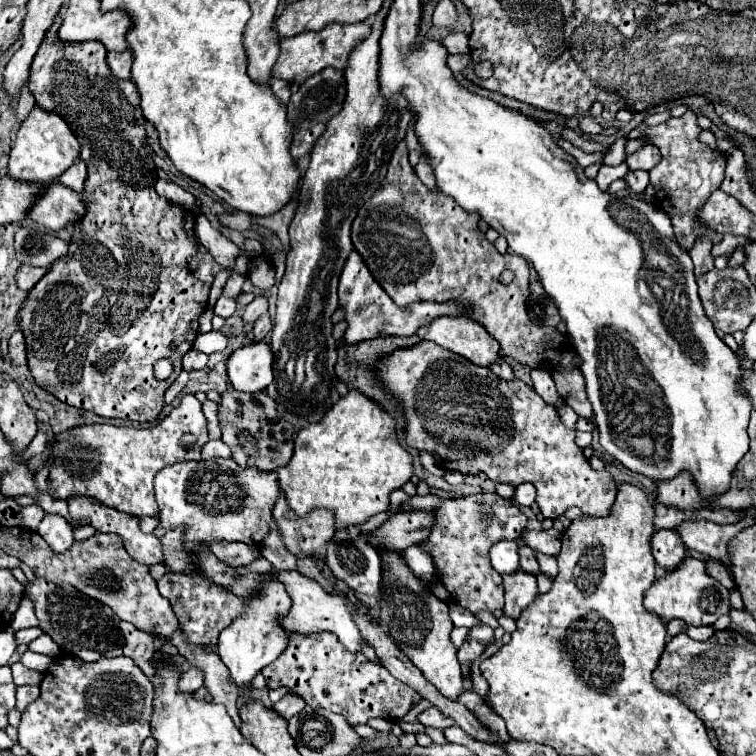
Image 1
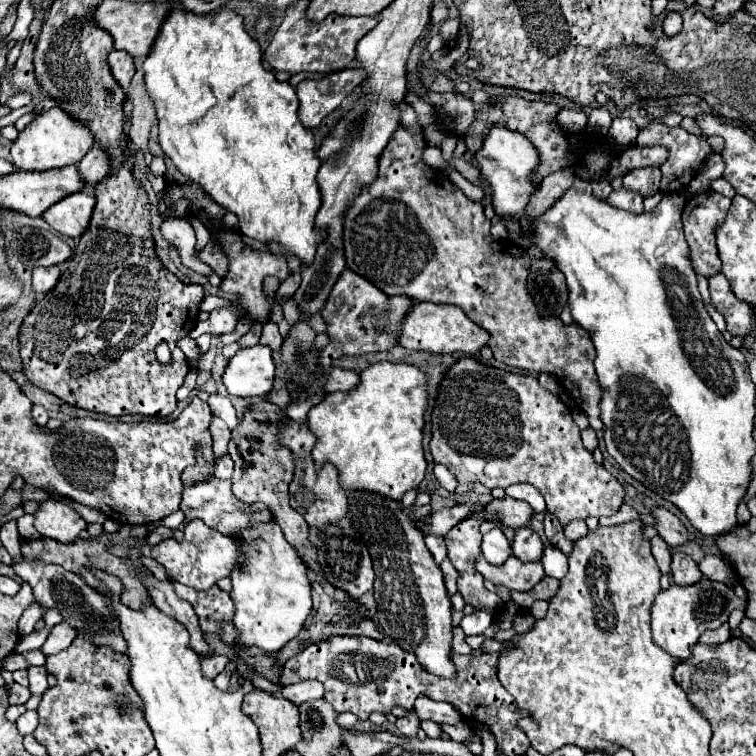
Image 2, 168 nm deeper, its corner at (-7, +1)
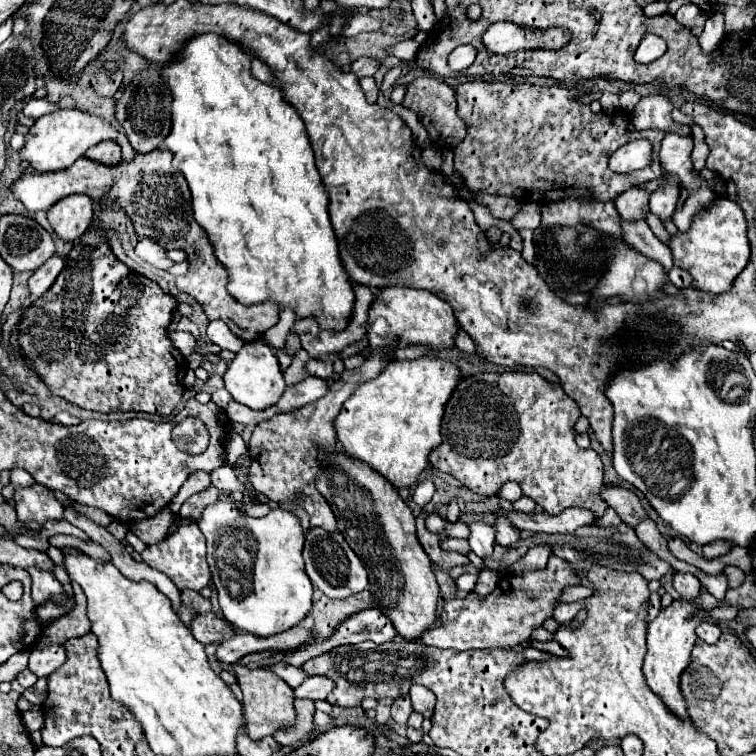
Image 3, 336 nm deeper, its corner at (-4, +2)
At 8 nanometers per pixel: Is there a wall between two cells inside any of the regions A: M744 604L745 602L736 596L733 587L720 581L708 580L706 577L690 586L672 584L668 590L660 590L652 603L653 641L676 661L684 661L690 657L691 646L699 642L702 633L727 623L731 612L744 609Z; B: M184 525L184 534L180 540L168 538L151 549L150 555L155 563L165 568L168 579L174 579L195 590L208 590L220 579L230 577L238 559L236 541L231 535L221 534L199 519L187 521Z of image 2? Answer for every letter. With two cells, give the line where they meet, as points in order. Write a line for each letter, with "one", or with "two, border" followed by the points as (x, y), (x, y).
A: one
B: one

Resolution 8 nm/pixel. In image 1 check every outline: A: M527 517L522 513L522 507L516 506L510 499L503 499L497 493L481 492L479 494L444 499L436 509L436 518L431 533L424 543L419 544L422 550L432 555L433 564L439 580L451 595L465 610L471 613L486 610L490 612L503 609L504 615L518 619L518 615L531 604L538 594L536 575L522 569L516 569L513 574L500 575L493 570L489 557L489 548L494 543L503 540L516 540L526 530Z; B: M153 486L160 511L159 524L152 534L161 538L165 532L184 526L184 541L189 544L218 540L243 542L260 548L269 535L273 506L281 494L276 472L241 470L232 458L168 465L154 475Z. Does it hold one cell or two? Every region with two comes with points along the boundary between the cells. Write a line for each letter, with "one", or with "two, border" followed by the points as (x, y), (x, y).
A: two, border (502, 575), (503, 592), (503, 608)
B: one

